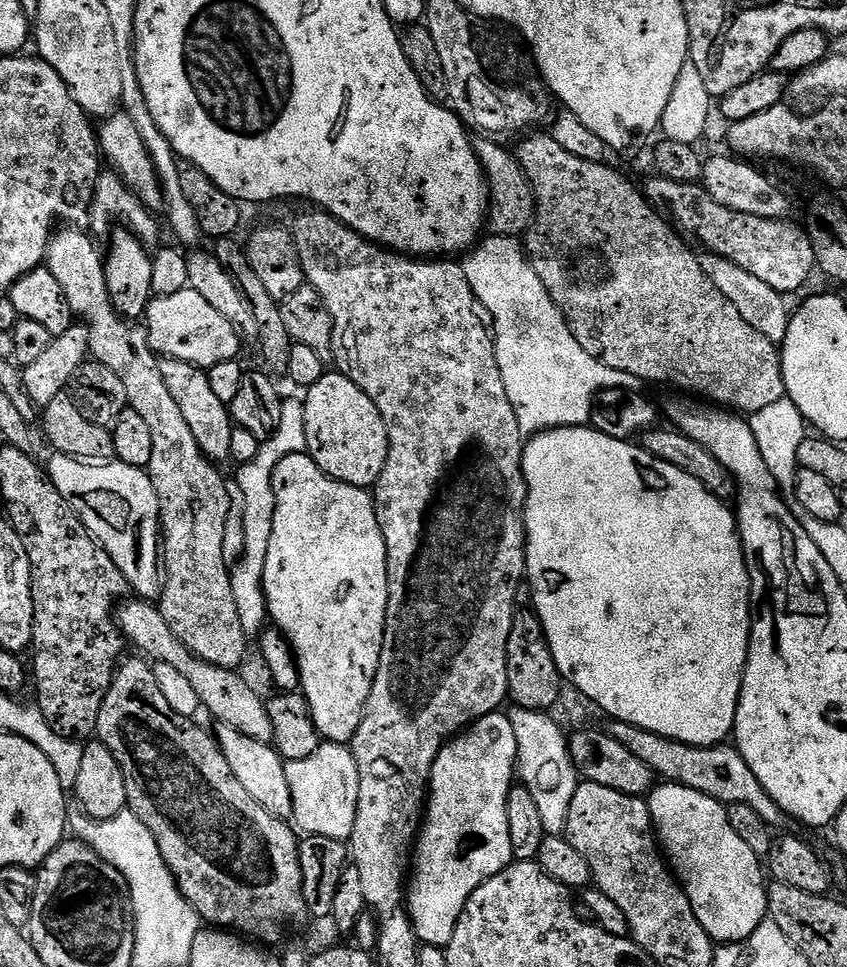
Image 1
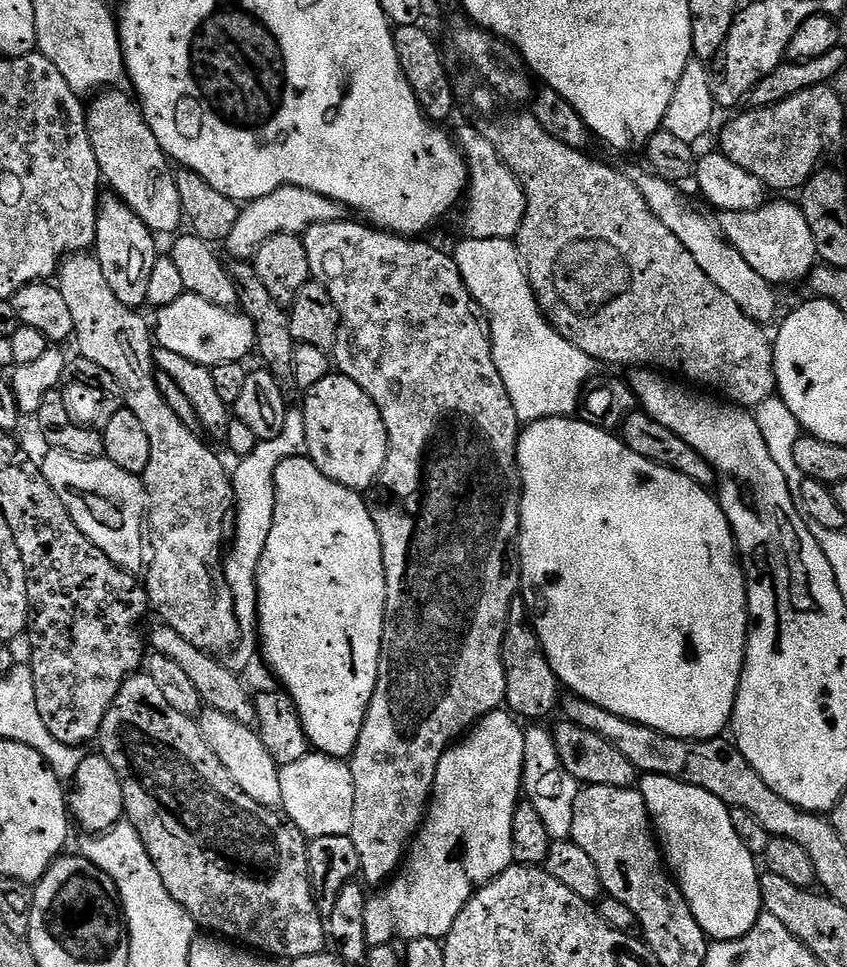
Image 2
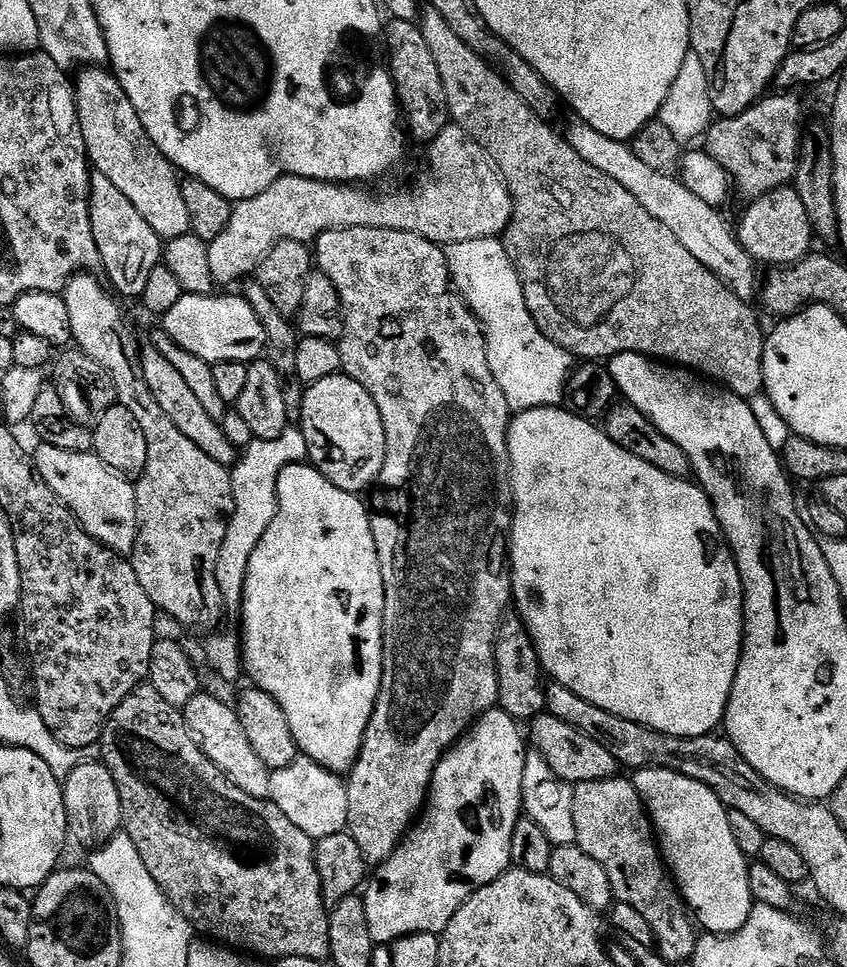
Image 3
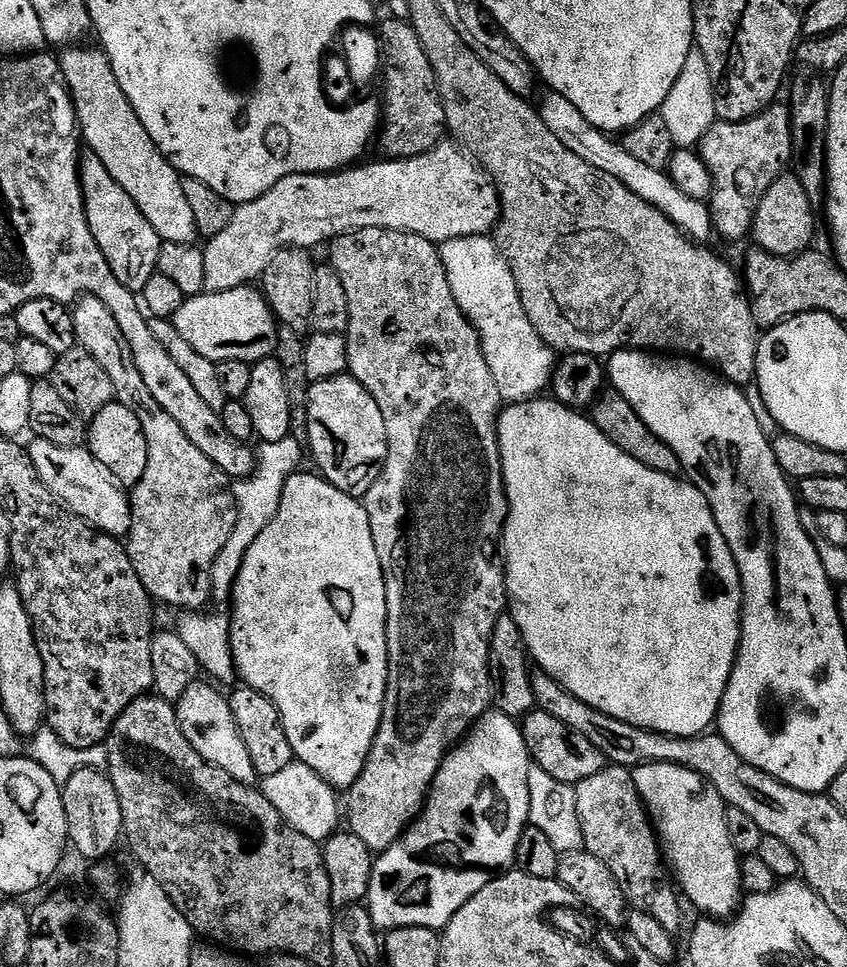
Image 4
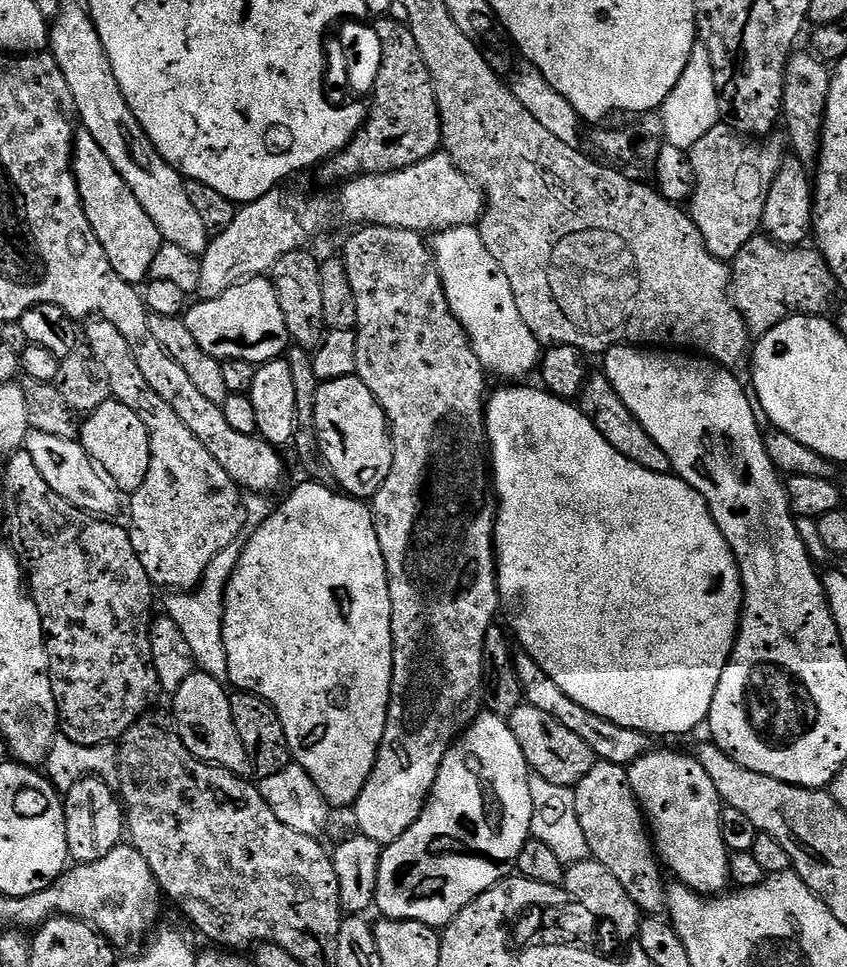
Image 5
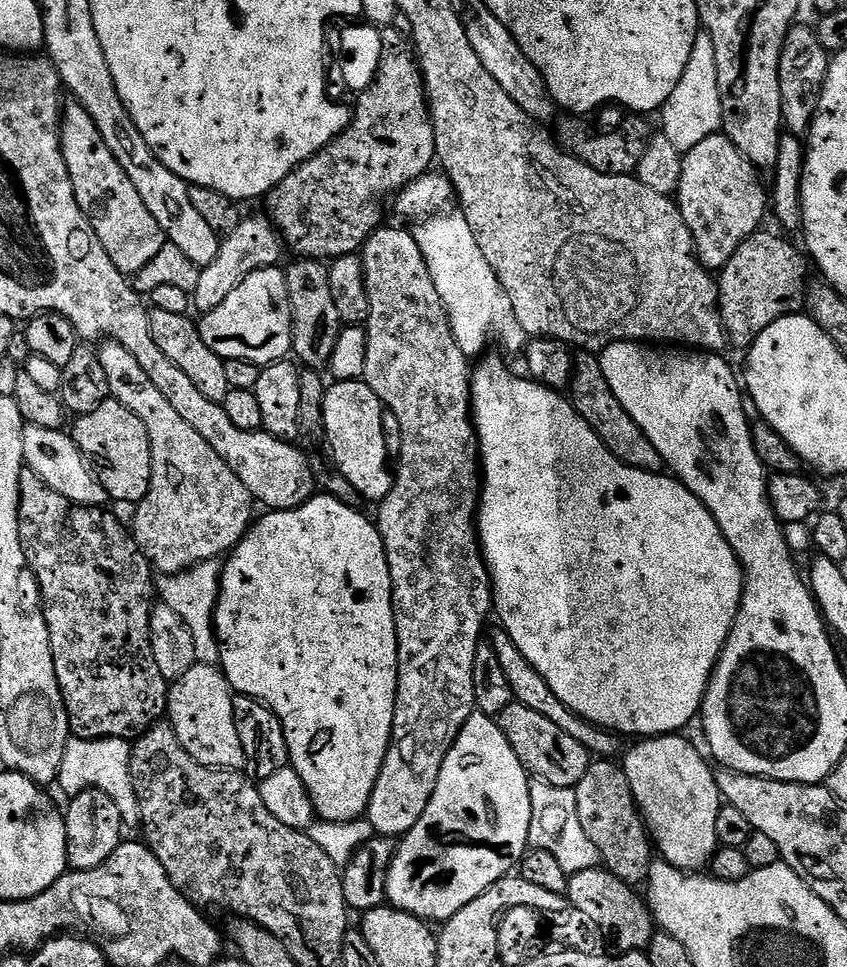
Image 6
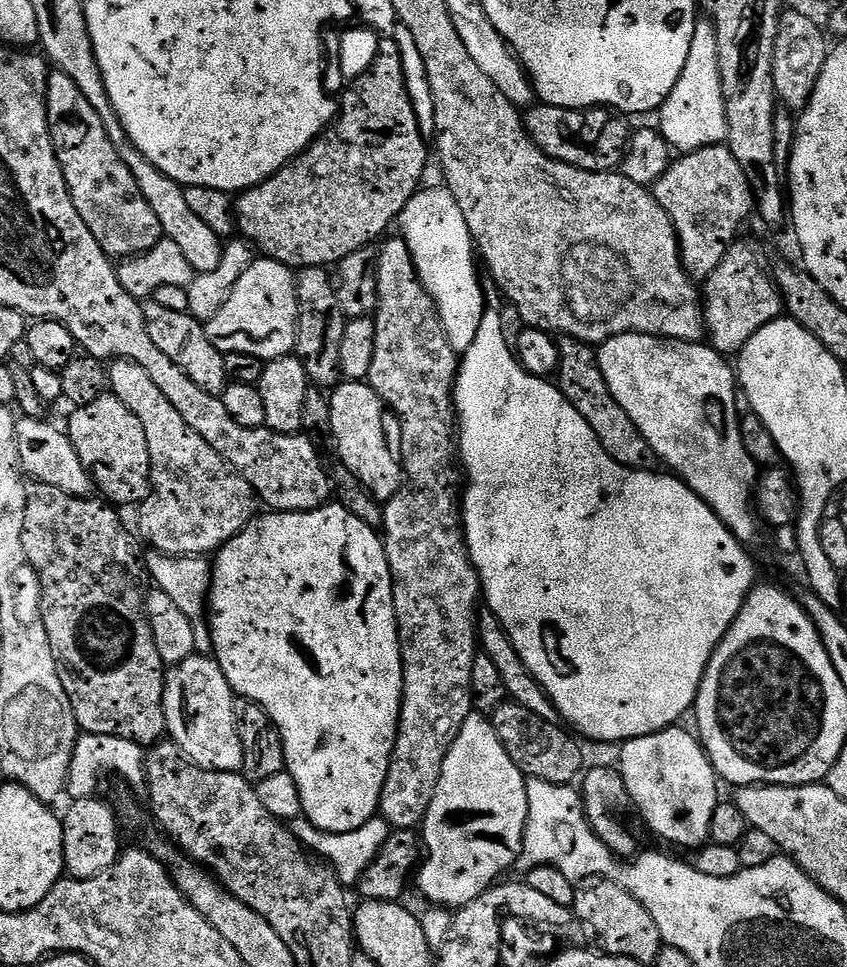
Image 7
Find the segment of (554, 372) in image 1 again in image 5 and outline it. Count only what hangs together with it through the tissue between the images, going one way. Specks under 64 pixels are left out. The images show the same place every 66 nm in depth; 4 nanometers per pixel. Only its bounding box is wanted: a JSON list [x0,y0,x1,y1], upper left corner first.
[430,227,542,376]

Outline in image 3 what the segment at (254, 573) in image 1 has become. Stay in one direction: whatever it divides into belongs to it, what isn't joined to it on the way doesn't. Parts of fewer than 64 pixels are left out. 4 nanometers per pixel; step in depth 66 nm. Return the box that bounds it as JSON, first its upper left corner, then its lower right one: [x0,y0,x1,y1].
[218,426,308,606]

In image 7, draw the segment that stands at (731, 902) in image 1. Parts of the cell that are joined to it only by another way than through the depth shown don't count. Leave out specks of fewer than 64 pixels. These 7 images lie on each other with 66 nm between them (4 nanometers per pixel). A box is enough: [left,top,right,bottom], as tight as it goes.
[620,726,718,850]

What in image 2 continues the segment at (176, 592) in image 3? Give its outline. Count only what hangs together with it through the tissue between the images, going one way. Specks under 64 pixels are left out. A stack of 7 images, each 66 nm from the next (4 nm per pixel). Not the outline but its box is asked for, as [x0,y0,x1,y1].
[58,254,242,654]

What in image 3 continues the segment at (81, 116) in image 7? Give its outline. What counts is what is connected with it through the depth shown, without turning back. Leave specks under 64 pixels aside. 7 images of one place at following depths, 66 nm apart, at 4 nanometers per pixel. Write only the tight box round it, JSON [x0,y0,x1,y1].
[88,171,162,298]

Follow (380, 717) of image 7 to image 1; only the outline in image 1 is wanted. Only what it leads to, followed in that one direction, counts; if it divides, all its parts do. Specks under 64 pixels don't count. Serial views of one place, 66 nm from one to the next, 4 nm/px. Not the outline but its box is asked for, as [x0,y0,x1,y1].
[264,452,388,745]

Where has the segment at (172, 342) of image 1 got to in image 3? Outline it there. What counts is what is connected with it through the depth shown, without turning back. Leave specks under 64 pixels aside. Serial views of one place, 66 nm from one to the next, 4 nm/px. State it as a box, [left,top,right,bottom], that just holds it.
[162,294,266,364]

